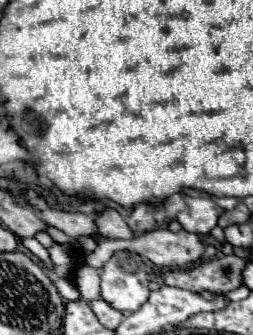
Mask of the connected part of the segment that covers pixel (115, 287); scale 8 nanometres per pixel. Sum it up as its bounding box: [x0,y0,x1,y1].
[102,251,150,315]

